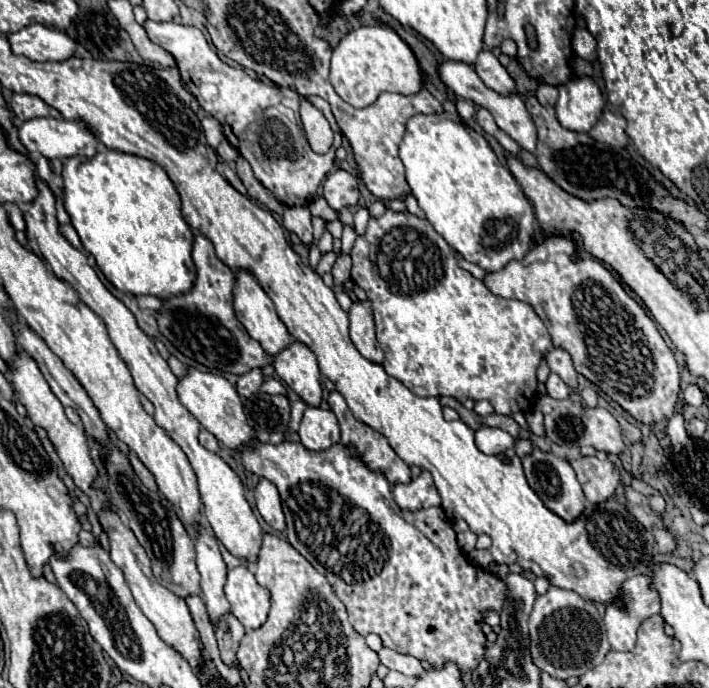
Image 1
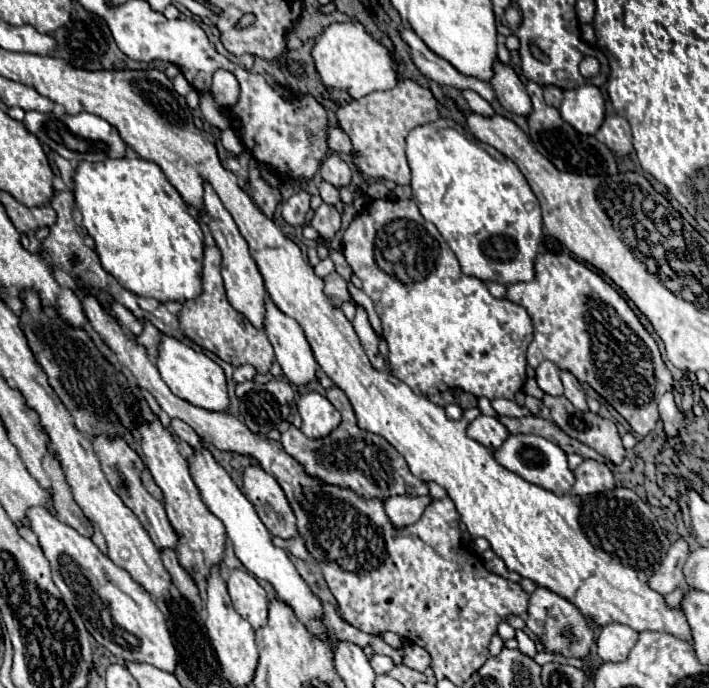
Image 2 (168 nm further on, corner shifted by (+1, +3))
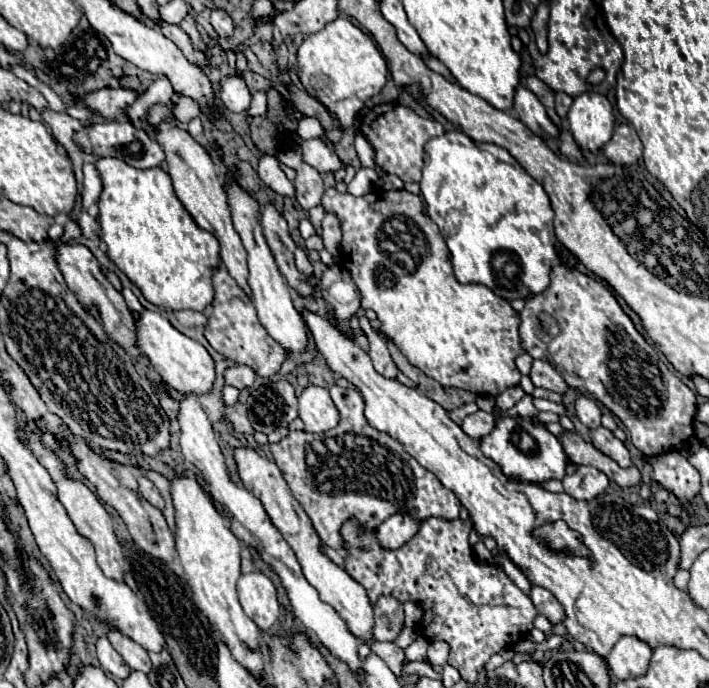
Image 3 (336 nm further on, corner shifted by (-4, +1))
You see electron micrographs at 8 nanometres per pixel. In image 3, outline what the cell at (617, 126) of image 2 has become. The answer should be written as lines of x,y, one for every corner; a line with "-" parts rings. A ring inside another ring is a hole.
619,124
615,128
613,138
605,144
603,154
613,162
621,166
631,166
641,158
641,140
637,132
629,124

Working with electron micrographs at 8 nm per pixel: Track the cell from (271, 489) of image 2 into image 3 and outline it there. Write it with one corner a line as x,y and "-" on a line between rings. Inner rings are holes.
247,446
235,448
233,456
237,462
237,472
239,472
241,484
245,486
245,490
249,490
251,494
255,494
255,498
261,500
261,504
267,510
267,516
271,518
273,526
281,532
283,540
291,546
297,562
301,564
301,570
303,570
303,576
307,578
307,582
319,592
319,598
323,602
327,602
329,606
333,606
337,610
337,614
347,624
347,630
353,636
357,636
359,640
363,640
367,646
371,646
371,642
375,642
375,638
373,638
373,606
371,606
371,600
367,598
365,588
359,582
355,582
345,572
345,568
331,562
327,558
327,554
321,550
323,548
321,538
315,532
311,518
305,514
305,510
293,498
279,466
273,460
261,456
257,450
247,448

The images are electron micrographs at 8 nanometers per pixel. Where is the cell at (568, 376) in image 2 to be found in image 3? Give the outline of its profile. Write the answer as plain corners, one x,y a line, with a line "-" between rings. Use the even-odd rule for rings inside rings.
579,396
575,402
575,410
577,410
579,420
587,428
599,428
601,426
601,410
599,410
595,400
591,400
587,396

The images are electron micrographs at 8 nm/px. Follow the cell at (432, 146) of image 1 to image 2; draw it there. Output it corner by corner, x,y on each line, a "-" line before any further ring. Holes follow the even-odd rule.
440,118
436,122
430,122
430,124
416,126
408,134
408,138
406,138
406,156
408,156
410,170
412,170
412,194
414,194
414,200
416,200
418,208
420,208
420,214
424,216
424,220
430,220
440,230
442,238
448,242
448,246
452,248
452,252
460,260
460,266
462,266
464,274
476,276
480,280
496,280
496,282
500,282
504,286
508,286
512,282
528,282
528,280
534,278
534,256
536,256
540,240
542,240
542,216
540,216
540,206
538,206
536,196
532,194
530,186
526,184
524,176
514,166
514,162
510,162
506,156
502,156
500,152
496,152
496,149
493,147
468,138
465,133
460,132
454,126
452,120
444,120
444,118

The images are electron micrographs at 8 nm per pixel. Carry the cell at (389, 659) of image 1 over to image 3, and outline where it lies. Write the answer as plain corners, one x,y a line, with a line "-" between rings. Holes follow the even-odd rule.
441,640
431,642
429,650
427,650
427,658
429,658
431,666
437,666
437,664
445,666
447,658
449,658
449,646
447,646
447,642
441,642

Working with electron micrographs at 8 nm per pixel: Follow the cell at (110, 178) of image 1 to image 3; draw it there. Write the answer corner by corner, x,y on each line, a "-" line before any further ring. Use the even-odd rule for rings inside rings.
99,158
97,170
103,178
103,192
99,198
99,224
103,242
107,242
107,256
127,274
127,278
143,292
143,296
161,308
197,310
203,312
213,302
211,276
219,268
219,242
213,234
201,230
191,214
175,196
171,178
161,168
139,170
119,158

